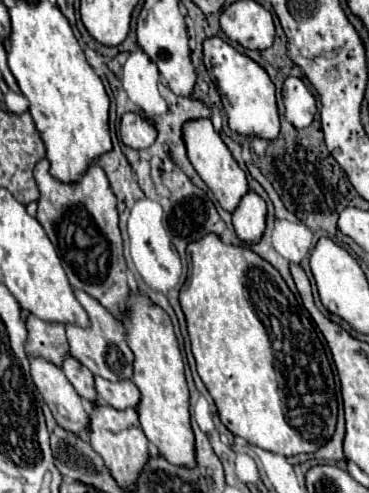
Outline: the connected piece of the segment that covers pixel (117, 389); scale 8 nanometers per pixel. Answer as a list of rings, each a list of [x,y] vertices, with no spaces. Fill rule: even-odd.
[[[95,378],[95,390],[97,390],[97,400],[117,410],[137,408],[139,404],[139,388],[133,384],[133,380],[107,382],[105,378]]]

